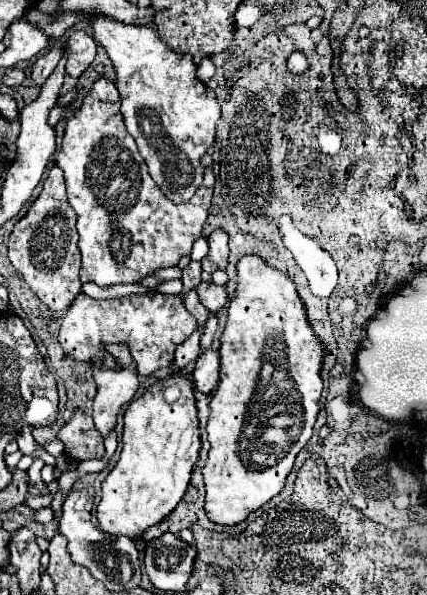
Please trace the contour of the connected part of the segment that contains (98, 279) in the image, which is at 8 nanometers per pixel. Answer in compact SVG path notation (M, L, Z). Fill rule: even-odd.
M98 79L90 91L90 95L84 99L82 109L76 113L70 123L66 123L62 149L56 155L56 165L64 171L66 179L66 193L68 193L68 205L76 211L76 229L80 235L78 247L82 253L82 283L94 281L100 287L116 285L116 283L136 283L142 277L150 275L156 269L162 267L178 267L178 261L184 255L192 253L194 241L202 233L202 225L208 217L210 199L214 193L214 173L212 173L212 157L206 153L202 157L204 165L204 181L194 193L194 197L188 203L172 203L160 187L154 183L146 169L146 161L140 157L138 147L130 133L126 131L126 125L122 121L120 113L120 93L116 89L114 81Z

